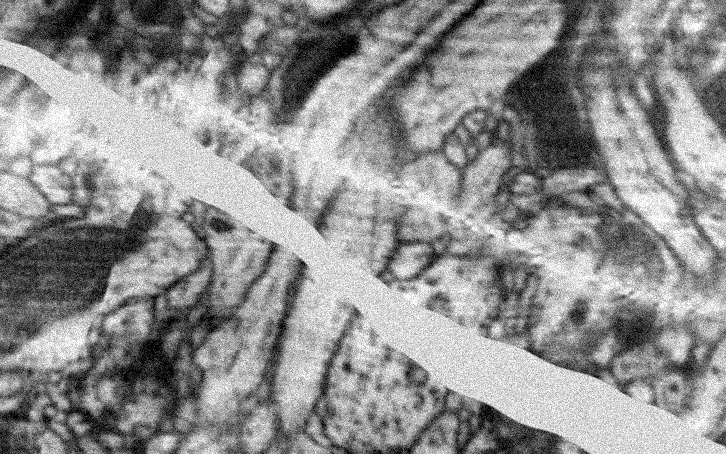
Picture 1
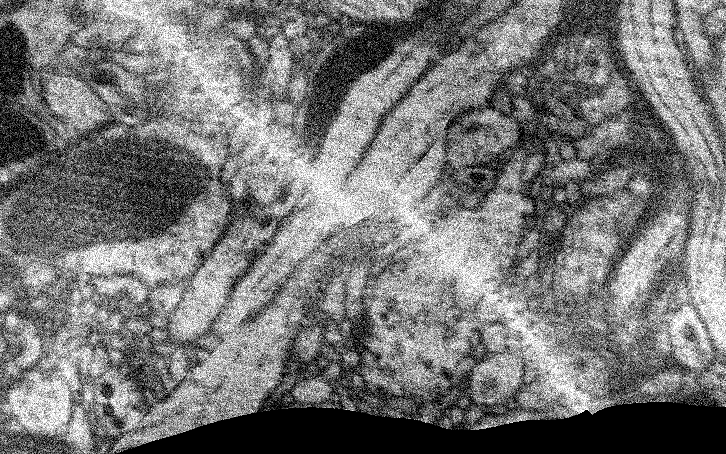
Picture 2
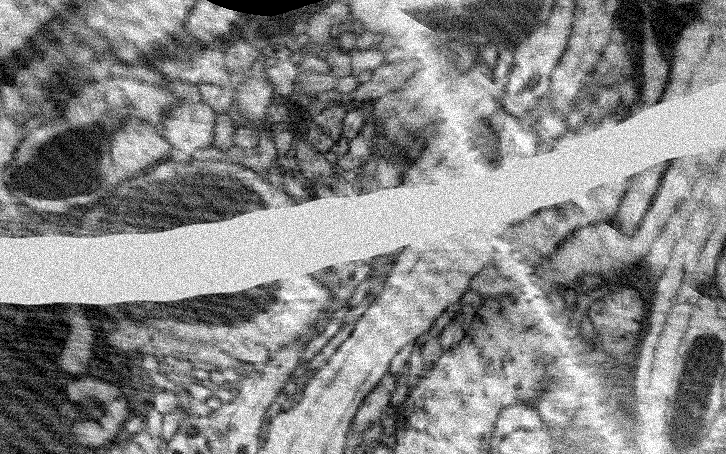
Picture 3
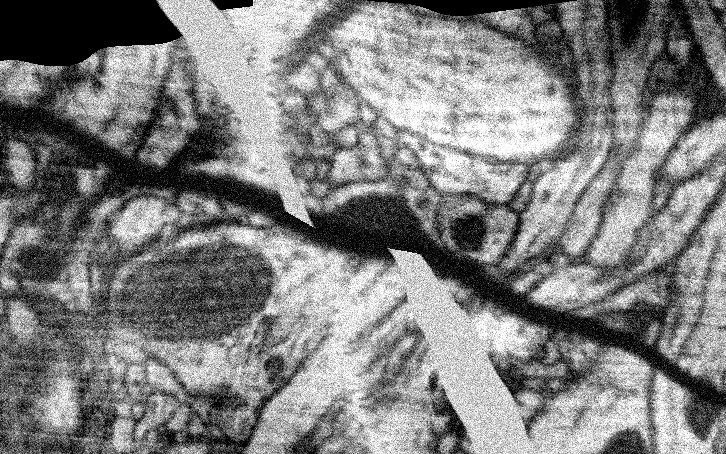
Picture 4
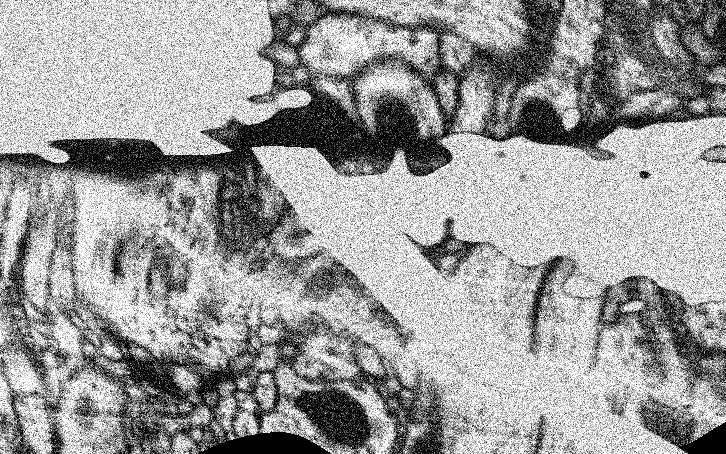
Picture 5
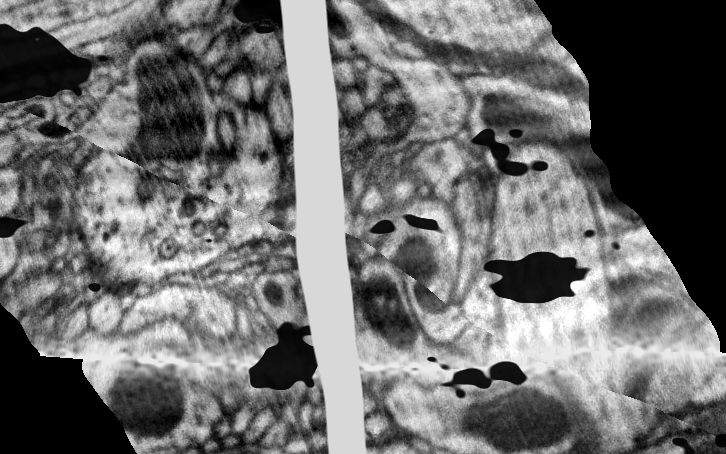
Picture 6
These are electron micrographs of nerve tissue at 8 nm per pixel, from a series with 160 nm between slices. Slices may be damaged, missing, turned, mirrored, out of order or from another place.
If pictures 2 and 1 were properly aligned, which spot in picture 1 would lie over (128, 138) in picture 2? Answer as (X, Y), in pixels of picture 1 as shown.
(87, 229)

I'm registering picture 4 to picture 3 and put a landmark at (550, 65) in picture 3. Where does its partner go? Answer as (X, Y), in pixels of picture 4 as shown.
(580, 190)

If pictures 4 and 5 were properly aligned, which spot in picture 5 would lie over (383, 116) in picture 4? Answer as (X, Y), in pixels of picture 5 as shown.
(296, 10)

